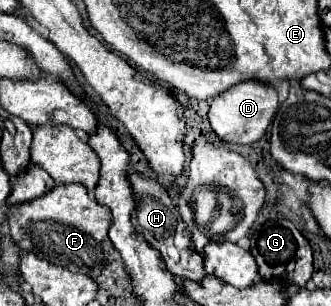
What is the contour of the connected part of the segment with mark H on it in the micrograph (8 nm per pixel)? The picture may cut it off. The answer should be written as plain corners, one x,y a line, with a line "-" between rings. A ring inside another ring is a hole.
129,173
129,185
133,187
133,199
137,205
135,211
131,213
131,223
133,223
135,231
139,231
147,239
147,243
161,253
161,257
167,265
167,271
173,277
179,277
183,281
187,281
187,279
201,281
205,277
203,257
195,251
191,233
183,225
181,215
179,215
177,207
171,203
165,187
155,177
143,175
143,173

